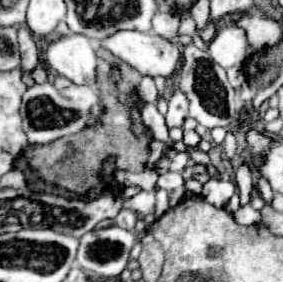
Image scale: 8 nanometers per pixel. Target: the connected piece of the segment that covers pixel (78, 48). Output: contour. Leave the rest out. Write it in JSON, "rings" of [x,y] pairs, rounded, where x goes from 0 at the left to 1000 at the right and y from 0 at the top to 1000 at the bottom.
{"rings":[[[230,124],[173,152],[159,216],[208,266],[237,273],[265,301],[343,294],[343,195],[329,152],[300,124]]]}

